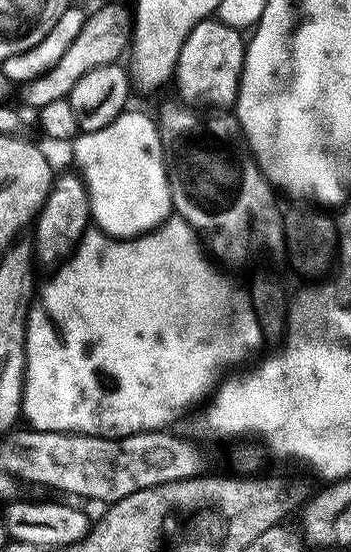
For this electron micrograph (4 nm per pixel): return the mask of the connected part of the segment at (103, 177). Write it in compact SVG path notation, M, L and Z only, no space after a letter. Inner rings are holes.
M124 110L105 129L84 131L73 140L74 166L87 184L94 226L116 239L146 235L173 211L156 120L143 111L131 110Z

